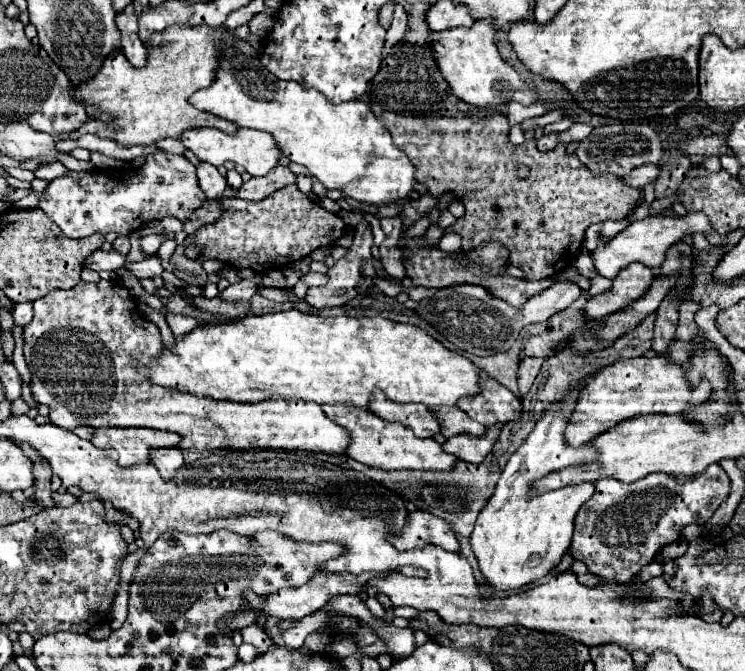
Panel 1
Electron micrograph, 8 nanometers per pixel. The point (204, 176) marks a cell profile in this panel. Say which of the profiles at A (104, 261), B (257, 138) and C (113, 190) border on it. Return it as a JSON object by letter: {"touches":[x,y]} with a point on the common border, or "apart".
{"A":"apart","B":{"touches":[210,164]},"C":{"touches":[199,184]}}

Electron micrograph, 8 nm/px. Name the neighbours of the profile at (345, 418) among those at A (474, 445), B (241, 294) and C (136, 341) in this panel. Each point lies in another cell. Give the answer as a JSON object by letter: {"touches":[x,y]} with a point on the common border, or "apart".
{"A":{"touches":[449,452]},"B":"apart","C":{"touches":[337,424]}}

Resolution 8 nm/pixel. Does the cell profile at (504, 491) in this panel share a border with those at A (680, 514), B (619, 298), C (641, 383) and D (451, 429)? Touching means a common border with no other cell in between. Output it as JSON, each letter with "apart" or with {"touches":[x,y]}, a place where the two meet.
{"A":{"touches":[575,517]},"B":"apart","C":{"touches":[568,422]},"D":"apart"}

